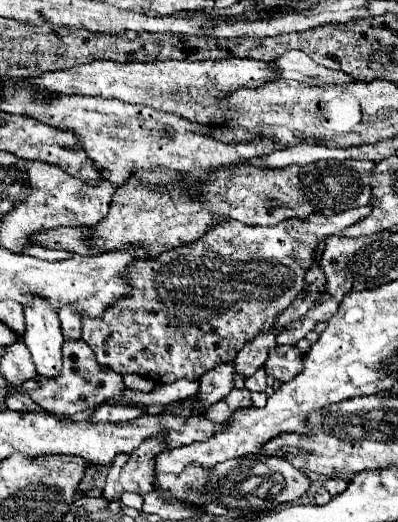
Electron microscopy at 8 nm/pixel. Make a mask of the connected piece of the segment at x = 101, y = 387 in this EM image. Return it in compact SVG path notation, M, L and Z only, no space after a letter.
M64 342L62 348L64 354L64 368L62 374L58 378L40 378L36 376L34 380L24 382L24 390L30 394L30 398L46 412L52 414L64 414L64 416L72 416L84 408L92 408L92 406L100 406L104 402L110 400L120 400L124 394L124 382L122 376L112 372L110 368L104 368L96 362L92 348L82 342Z

